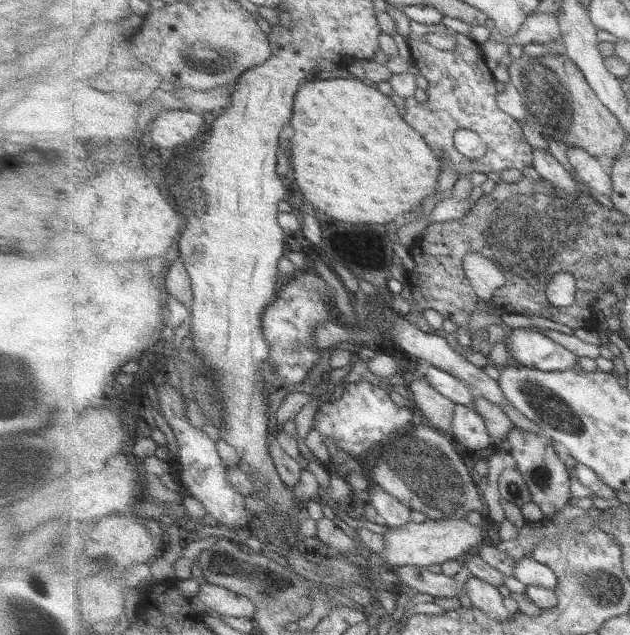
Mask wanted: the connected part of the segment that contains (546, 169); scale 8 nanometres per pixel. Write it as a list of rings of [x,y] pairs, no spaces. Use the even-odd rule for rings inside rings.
[[[535,149],[533,167],[535,171],[546,181],[551,181],[552,185],[564,189],[566,193],[573,195],[582,194],[583,188],[572,177],[564,167],[547,150]]]

